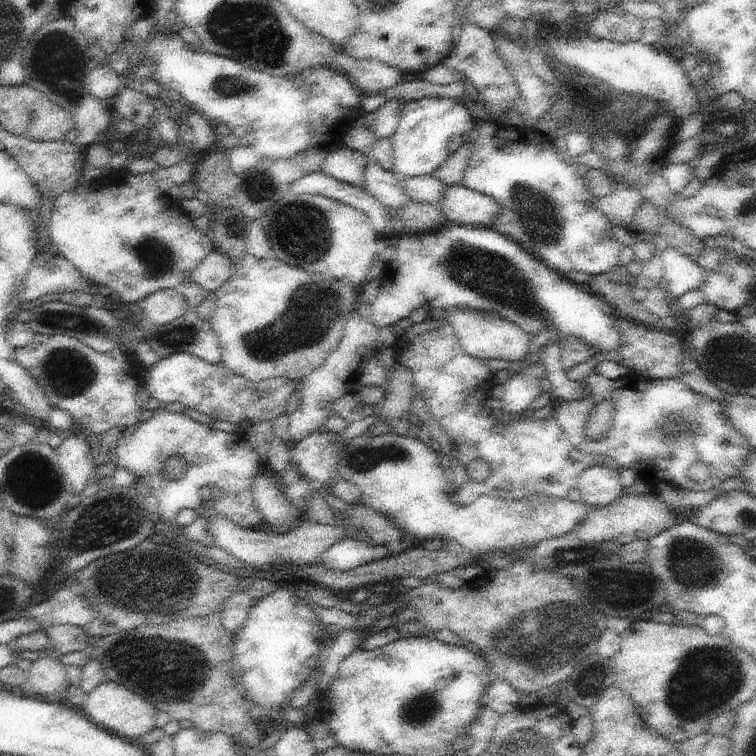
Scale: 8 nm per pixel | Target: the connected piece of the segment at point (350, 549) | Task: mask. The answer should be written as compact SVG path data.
M341 538L335 542L323 556L323 568L331 570L353 570L357 566L367 566L389 556L389 548L385 546L369 546L365 542L353 538Z

